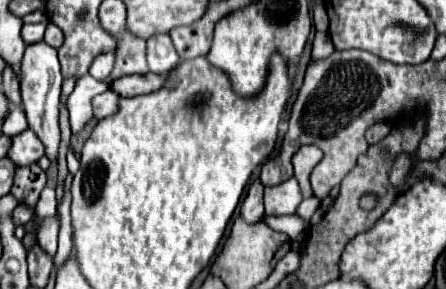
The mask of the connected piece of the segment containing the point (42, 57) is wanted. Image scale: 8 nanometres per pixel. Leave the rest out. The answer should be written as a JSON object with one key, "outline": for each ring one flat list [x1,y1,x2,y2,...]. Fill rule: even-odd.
{"outline":[[44,41,32,43,26,47,22,57,22,105,28,119,28,127,40,137,46,147,46,157,52,163,58,163,58,149,60,149,60,127,58,127,58,105,60,105,60,87,62,87,62,73,56,49,46,45]]}

